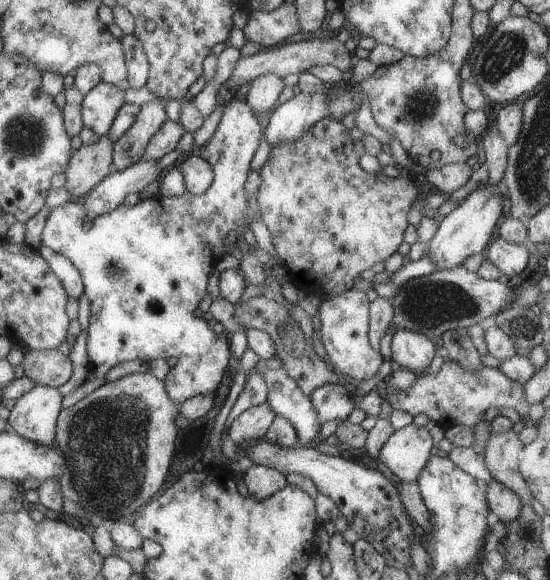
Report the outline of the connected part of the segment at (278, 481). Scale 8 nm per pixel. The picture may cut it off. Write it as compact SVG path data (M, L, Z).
M252 465L242 473L242 479L247 487L247 493L254 499L266 499L287 483L285 475L276 469Z

